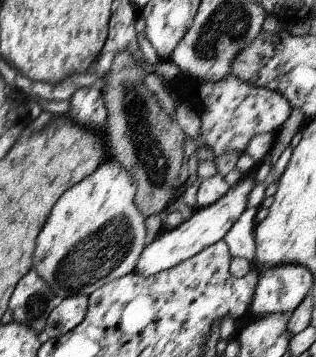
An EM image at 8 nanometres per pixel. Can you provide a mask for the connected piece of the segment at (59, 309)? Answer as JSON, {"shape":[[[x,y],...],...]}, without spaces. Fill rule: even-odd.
{"shape":[[[84,294],[69,295],[50,312],[46,325],[39,333],[43,340],[51,340],[74,329],[86,317],[89,296]]]}

